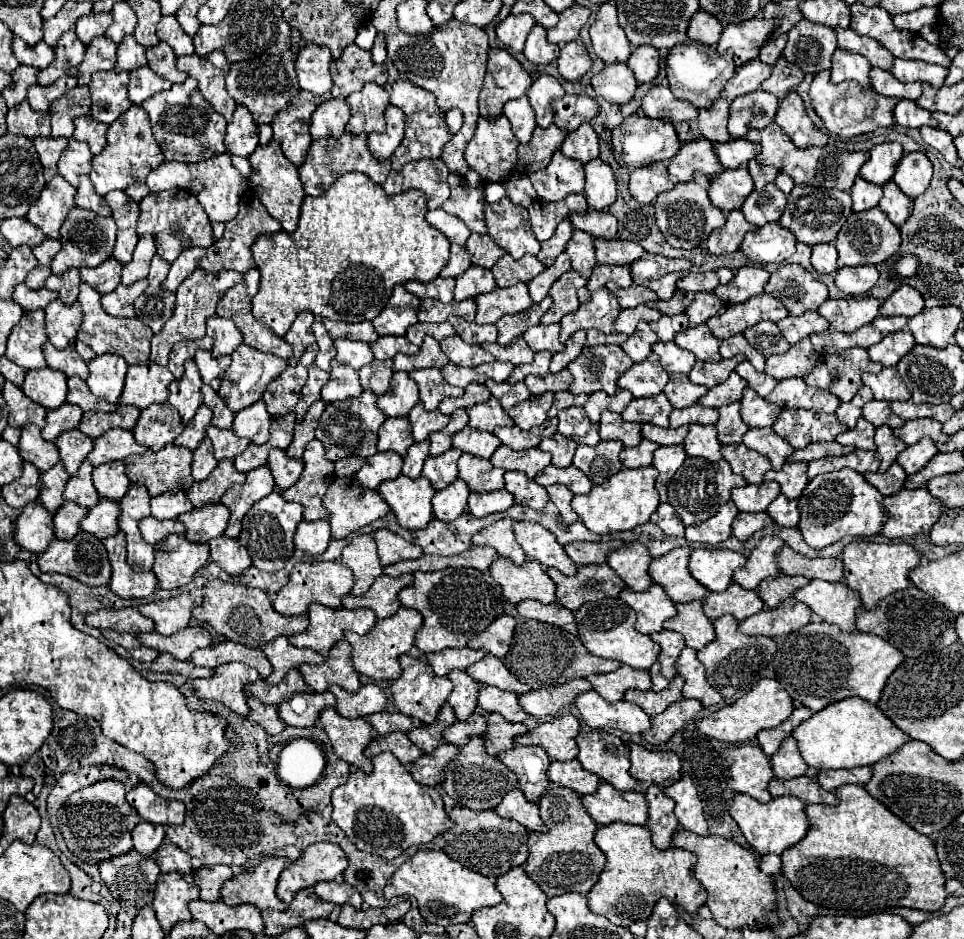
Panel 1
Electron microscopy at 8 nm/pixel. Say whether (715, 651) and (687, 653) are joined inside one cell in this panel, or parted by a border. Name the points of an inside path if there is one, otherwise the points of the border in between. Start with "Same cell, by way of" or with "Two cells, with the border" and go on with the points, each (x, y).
Two cells, with the border (697, 651), (698, 660), (705, 666), (708, 682), (722, 694), (725, 701)

